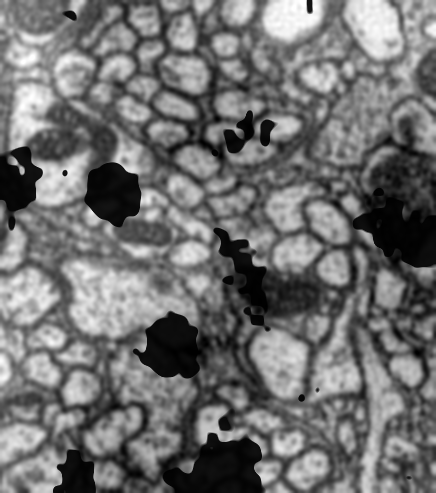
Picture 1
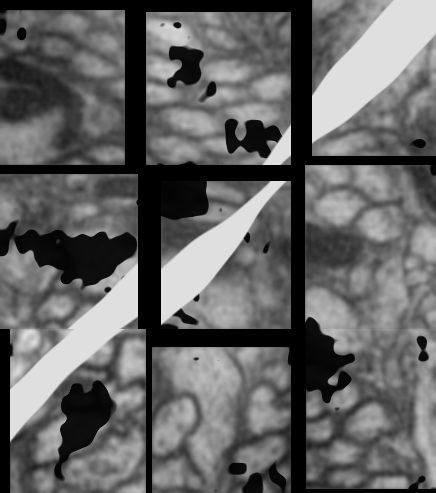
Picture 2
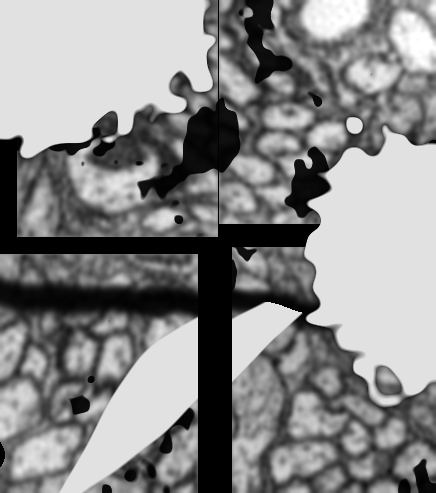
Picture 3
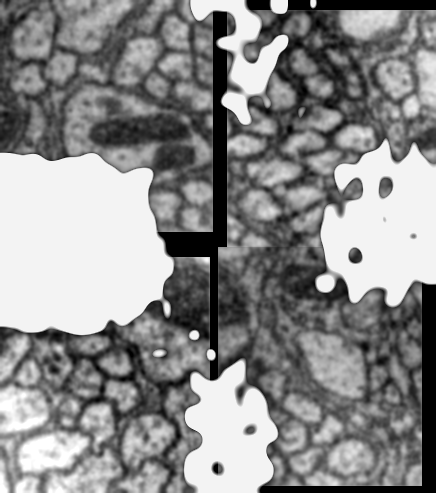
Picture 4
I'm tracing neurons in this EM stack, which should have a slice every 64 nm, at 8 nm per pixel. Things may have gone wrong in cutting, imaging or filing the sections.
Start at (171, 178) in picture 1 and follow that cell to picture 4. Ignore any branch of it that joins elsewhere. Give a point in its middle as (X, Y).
(258, 205)

